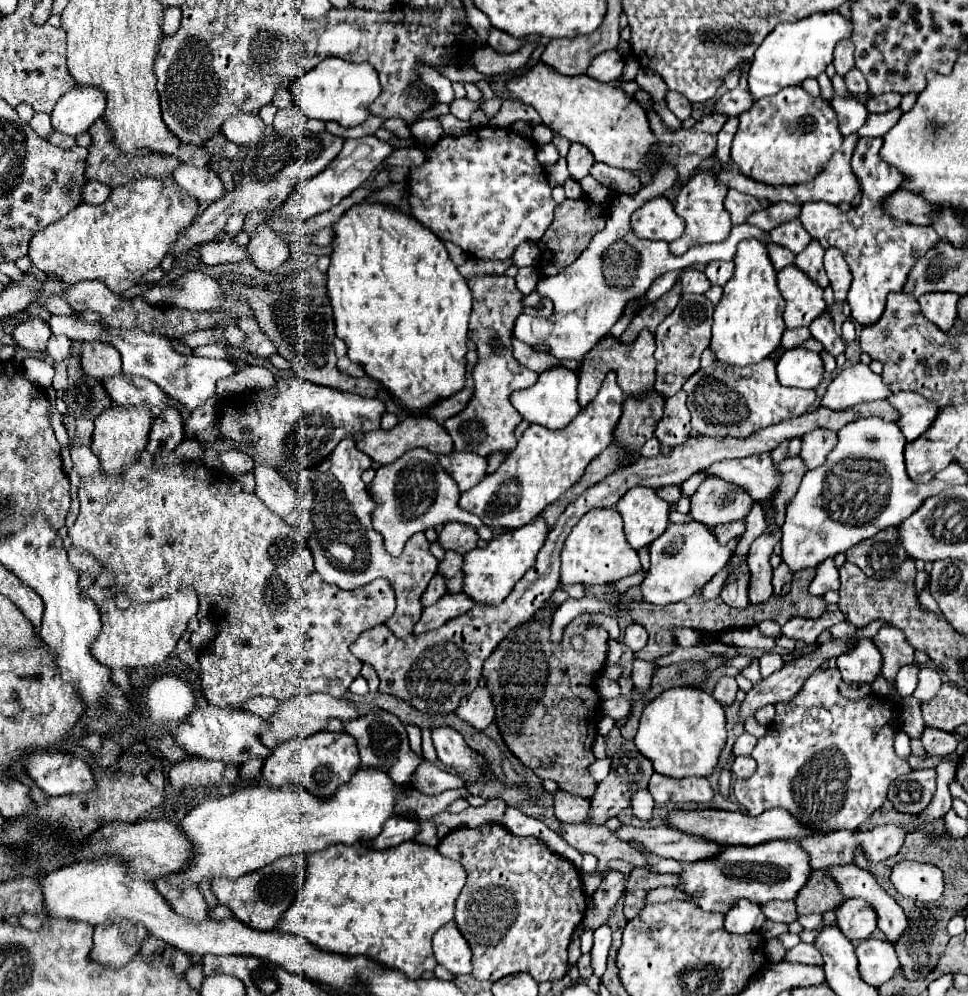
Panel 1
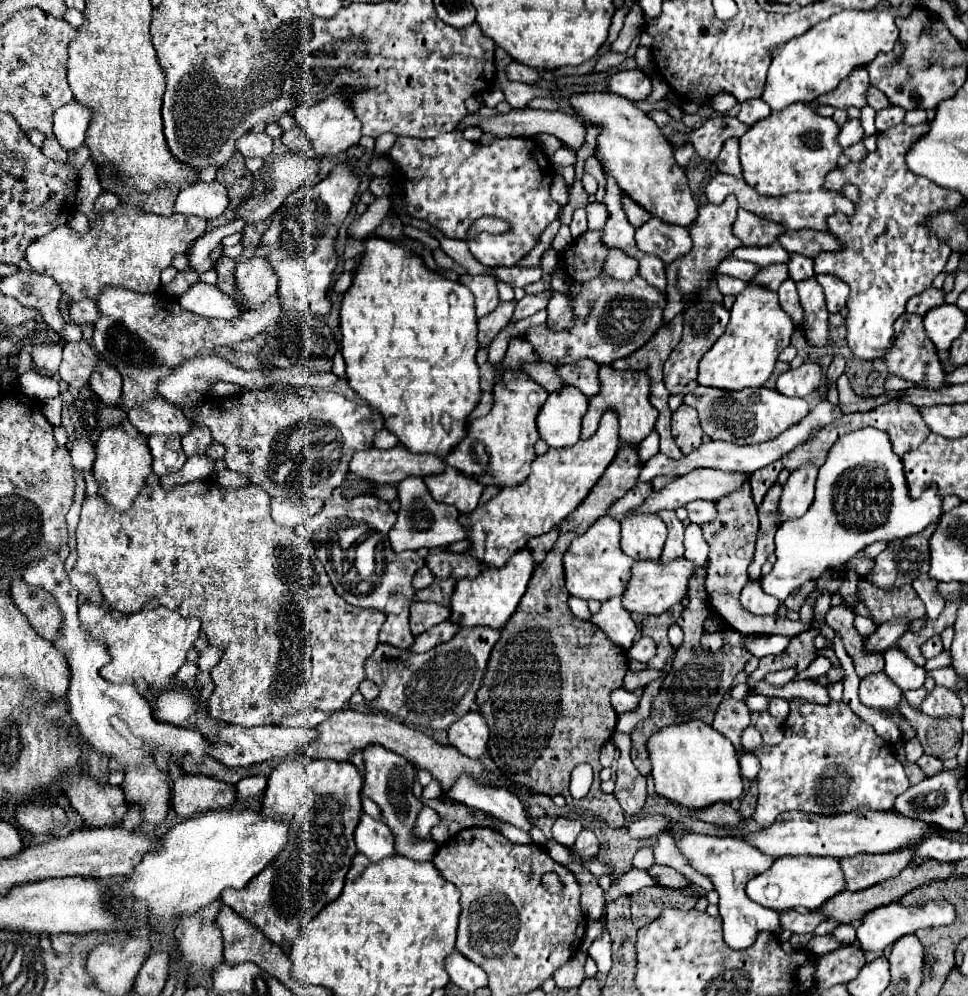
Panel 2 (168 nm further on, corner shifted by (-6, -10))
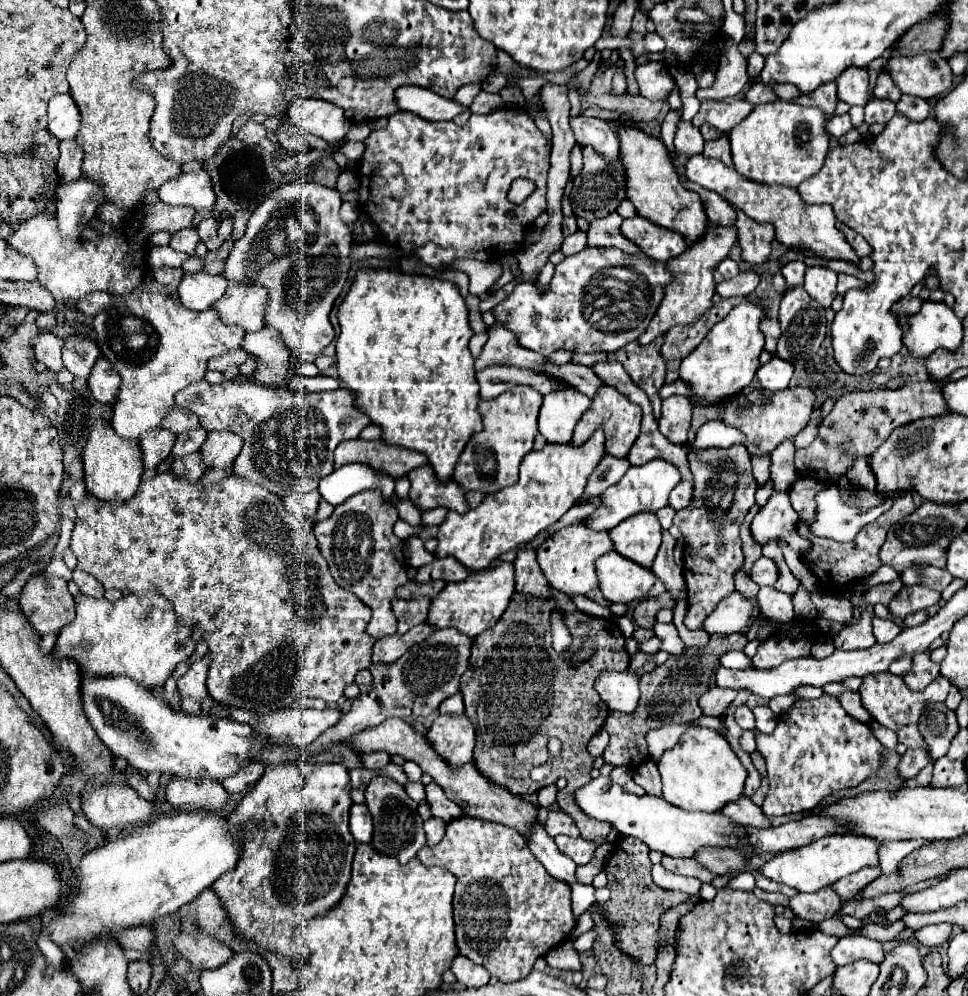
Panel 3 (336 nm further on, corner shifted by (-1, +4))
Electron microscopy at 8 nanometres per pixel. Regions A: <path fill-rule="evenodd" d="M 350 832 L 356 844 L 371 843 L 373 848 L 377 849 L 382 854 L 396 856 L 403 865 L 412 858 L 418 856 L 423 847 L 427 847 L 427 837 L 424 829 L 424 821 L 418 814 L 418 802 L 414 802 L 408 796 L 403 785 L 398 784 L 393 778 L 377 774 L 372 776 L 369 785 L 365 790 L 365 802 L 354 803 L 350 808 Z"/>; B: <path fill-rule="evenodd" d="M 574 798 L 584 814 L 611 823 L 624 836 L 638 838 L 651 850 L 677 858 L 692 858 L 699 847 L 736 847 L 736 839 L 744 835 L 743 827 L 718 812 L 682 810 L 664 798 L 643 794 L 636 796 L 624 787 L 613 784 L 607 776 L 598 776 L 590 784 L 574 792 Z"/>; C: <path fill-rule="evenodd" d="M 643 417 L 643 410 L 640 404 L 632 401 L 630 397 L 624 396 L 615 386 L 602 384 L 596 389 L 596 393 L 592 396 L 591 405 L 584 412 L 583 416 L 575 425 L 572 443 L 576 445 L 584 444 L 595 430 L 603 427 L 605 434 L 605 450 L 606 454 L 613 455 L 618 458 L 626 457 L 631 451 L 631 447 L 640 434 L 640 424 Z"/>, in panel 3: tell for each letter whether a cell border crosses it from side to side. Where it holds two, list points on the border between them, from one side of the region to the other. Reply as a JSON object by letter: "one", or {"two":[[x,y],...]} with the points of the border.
{"A":{"two":[[364,802],[370,811],[373,821],[373,834],[370,842]]},"B":"one","C":"one"}

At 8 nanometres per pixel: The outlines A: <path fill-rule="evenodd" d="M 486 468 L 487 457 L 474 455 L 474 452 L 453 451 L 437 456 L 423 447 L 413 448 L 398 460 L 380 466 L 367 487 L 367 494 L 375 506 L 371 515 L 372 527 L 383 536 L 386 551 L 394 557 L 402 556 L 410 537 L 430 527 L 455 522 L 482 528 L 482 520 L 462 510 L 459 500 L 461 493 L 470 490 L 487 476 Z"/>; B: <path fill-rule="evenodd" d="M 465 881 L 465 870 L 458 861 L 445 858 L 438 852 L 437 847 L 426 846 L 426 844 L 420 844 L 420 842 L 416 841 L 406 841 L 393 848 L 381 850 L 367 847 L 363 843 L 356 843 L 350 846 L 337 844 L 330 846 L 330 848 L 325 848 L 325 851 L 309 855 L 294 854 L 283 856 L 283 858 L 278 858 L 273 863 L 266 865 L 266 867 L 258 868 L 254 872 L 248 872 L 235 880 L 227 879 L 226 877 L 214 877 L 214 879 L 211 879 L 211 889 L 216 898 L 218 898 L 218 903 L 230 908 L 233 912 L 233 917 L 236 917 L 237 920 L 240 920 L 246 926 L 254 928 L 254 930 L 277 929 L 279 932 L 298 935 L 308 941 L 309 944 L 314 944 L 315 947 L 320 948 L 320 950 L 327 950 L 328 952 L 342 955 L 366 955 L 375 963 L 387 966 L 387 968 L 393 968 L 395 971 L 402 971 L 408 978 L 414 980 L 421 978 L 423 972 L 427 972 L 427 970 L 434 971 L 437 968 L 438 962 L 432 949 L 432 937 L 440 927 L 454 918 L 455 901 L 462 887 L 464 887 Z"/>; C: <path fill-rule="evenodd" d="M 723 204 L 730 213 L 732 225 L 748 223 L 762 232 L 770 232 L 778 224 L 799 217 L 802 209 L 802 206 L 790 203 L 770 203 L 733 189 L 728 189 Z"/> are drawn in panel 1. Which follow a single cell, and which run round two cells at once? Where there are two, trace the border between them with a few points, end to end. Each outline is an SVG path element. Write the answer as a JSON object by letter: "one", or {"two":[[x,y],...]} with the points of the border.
{"A":{"two":[[438,456],[438,464],[453,477],[460,493]]},"B":{"two":[[307,855],[303,865],[304,870],[299,891],[281,914],[276,924],[277,928]]},"C":{"two":[[770,203],[766,207],[755,211],[746,222]]}}

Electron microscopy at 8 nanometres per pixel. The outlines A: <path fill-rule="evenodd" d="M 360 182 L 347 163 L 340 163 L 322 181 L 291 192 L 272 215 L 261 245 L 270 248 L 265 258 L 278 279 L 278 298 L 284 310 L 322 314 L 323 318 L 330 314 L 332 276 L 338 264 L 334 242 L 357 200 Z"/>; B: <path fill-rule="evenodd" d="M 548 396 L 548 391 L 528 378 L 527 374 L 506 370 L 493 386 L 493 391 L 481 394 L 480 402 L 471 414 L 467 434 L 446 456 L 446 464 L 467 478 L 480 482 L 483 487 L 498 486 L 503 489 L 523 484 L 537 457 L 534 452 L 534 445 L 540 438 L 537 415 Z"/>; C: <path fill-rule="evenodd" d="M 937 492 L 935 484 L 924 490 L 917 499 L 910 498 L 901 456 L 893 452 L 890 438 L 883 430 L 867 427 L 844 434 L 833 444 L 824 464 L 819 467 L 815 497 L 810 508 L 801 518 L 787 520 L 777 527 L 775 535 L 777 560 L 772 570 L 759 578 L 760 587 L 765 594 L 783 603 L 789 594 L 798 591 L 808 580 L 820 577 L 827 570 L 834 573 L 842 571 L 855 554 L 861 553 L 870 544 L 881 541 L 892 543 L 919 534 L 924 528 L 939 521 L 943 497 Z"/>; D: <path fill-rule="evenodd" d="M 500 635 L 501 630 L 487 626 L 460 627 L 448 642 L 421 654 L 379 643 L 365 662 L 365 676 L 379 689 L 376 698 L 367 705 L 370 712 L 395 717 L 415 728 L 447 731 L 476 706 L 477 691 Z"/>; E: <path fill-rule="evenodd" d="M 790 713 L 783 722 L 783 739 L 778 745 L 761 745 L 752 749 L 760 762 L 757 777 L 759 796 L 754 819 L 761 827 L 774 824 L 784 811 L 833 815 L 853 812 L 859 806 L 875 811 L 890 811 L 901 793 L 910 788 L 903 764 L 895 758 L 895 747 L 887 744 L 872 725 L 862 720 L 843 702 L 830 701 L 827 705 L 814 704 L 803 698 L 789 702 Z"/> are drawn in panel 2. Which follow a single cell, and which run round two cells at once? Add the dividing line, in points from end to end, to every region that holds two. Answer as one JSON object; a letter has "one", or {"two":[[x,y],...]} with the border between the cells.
{"A":"one","B":{"two":[[493,391],[492,397],[494,399],[489,412],[471,420]]},"C":"one","D":"one","E":"one"}

